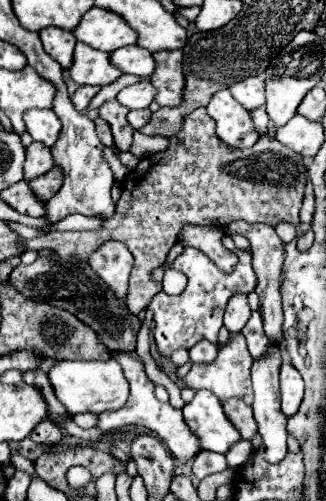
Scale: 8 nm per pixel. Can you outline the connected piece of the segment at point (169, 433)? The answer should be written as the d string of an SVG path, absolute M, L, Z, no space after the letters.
M114 353L114 359L122 365L122 369L126 373L126 379L130 383L130 397L128 397L128 403L124 405L124 409L118 409L116 413L98 415L98 425L96 427L102 429L102 431L112 431L112 429L118 429L118 427L124 427L124 425L140 425L140 427L146 427L150 431L156 431L158 437L168 447L168 451L174 453L174 457L180 463L186 463L188 459L192 459L200 451L200 445L198 445L196 437L192 437L192 433L188 431L188 425L184 423L180 409L174 409L172 405L160 403L156 399L154 383L146 377L144 365L140 361L132 359L128 353Z

